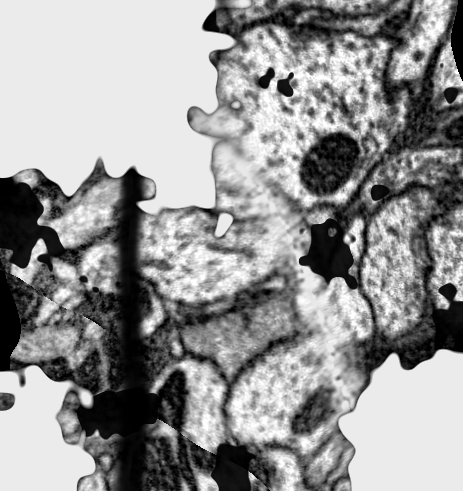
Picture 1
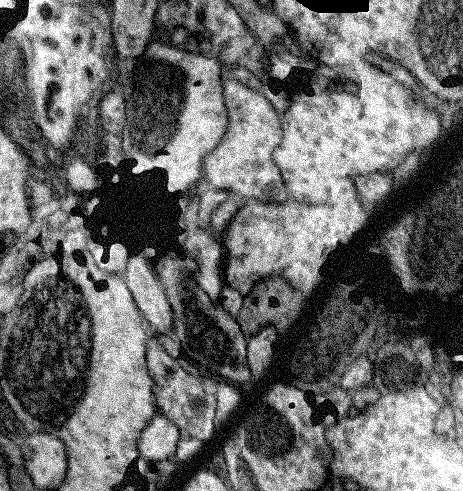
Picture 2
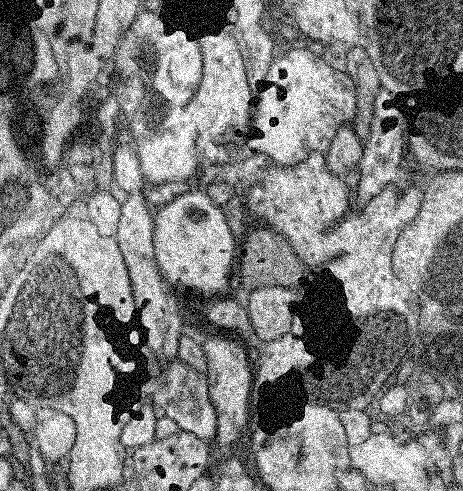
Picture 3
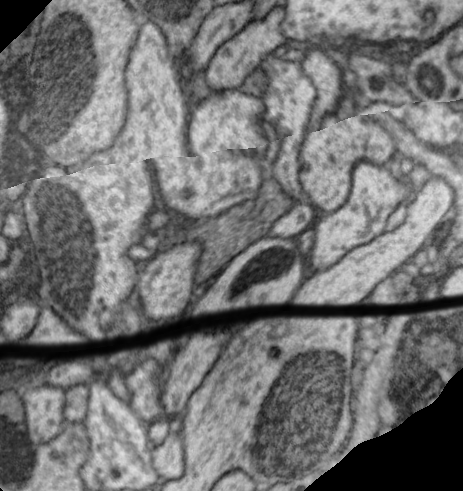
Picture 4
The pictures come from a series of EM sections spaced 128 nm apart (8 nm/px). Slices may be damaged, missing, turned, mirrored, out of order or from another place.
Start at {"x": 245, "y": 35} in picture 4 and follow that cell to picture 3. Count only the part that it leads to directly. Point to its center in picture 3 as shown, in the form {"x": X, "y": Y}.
{"x": 348, "y": 149}

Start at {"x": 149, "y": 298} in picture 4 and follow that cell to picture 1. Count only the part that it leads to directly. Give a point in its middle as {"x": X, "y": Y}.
{"x": 184, "y": 402}

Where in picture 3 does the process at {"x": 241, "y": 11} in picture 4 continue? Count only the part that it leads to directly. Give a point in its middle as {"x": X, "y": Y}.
{"x": 379, "y": 167}

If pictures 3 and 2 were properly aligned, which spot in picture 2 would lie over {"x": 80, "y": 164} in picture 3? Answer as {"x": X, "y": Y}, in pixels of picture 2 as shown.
{"x": 80, "y": 187}

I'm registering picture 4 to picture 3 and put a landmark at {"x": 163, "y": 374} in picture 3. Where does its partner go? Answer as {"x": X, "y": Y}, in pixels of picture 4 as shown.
{"x": 184, "y": 382}

